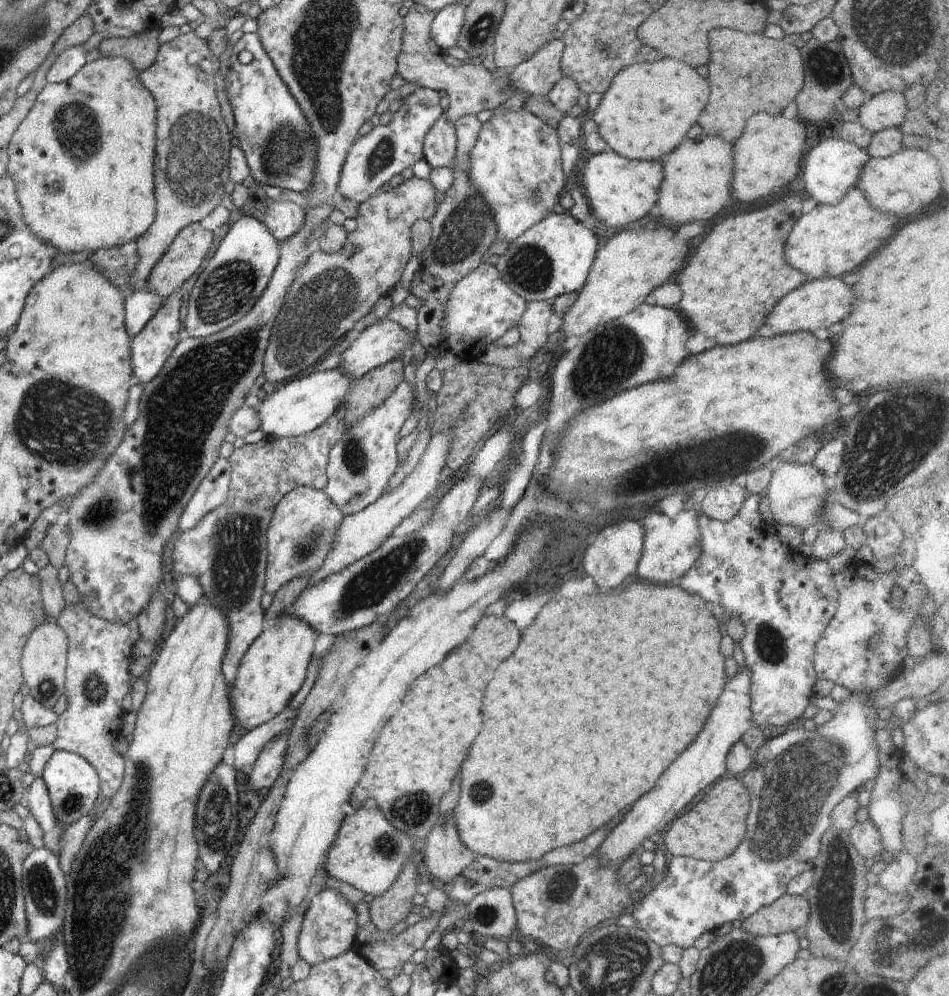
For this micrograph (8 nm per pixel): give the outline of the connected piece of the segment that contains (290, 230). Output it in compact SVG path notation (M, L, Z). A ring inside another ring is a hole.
M268 199L264 214L266 214L264 224L272 236L280 242L296 234L305 217L304 211L297 203L275 199Z

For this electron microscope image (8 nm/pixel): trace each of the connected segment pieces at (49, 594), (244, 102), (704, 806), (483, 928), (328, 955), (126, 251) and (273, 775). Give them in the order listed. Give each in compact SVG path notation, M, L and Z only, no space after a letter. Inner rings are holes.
M46 565L41 568L36 576L39 577L42 590L42 602L49 618L57 618L64 610L66 601L62 597L62 584L58 579L58 568L54 565Z
M244 33L232 45L230 56L225 84L238 132L234 144L238 144L245 154L252 181L299 193L307 191L315 165L315 141L300 106L280 78L258 34ZM242 50L252 52L253 58L249 64L242 64L238 59Z
M726 775L718 779L704 797L688 812L678 815L664 834L666 850L674 857L694 857L705 861L719 861L730 856L744 840L747 814L751 809L749 790L739 776Z
M494 887L477 894L468 904L467 929L489 938L509 940L516 935L517 916L513 905L512 893L506 887Z
M315 889L304 911L301 931L297 938L301 959L313 967L352 950L358 928L357 910L338 889Z
M132 241L111 249L94 251L90 260L111 283L122 286L135 274L139 261L137 244Z
M289 731L273 738L261 751L256 762L247 773L248 788L262 790L270 788L280 774L287 749Z

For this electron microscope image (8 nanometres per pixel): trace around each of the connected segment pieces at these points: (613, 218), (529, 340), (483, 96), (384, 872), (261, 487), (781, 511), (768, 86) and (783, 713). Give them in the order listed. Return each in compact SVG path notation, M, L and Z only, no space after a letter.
M612 150L592 156L588 162L581 164L579 170L589 208L598 220L616 228L616 231L648 216L650 209L658 204L665 178L662 161L630 160Z
M551 301L529 303L516 326L520 333L520 341L539 351L548 342L546 325L552 313Z
M414 4L403 18L405 33L401 42L401 51L397 56L397 72L406 82L415 82L423 88L433 91L445 90L449 97L449 110L445 117L455 125L464 115L477 115L482 110L496 110L514 96L517 89L507 71L488 71L479 61L459 67L449 66L442 59L442 49L432 40L431 24L435 14L424 5Z
M366 799L356 812L341 822L334 844L327 850L324 867L328 876L379 897L398 878L402 866L410 858L417 858L412 849L413 838L394 828L376 804Z
M339 414L316 430L295 437L263 437L257 443L246 443L234 449L228 458L232 465L231 481L224 504L211 510L190 530L184 531L174 542L173 566L180 576L193 576L202 586L203 596L214 604L227 618L229 626L228 642L222 659L222 674L228 684L233 685L241 658L248 647L267 627L265 611L260 599L265 593L267 571L267 530L274 514L275 506L297 486L307 486L323 490L327 483L327 466L331 448L340 440L345 424Z
M795 460L783 462L772 470L772 478L767 486L765 494L772 514L778 523L797 526L804 530L807 526L816 525L820 529L830 529L816 518L816 512L822 500L826 498L826 492L832 490L832 479L829 479L822 471L813 464L800 464Z
M714 28L710 34L710 62L708 84L712 86L706 112L700 114L698 124L710 136L728 138L734 144L742 136L746 120L756 112L778 114L796 98L804 86L803 58L799 48L768 40L762 34L742 34L728 28Z
M749 491L742 508L738 511L738 514L734 518L728 519L726 522L722 522L716 519L711 519L707 514L697 510L697 523L699 524L699 531L701 534L701 553L695 560L694 566L684 576L678 580L678 585L682 587L686 592L699 594L709 605L722 604L725 610L728 610L728 614L740 618L745 628L745 635L742 641L743 652L745 656L745 662L747 668L751 674L750 683L750 696L751 696L751 713L752 722L754 726L762 729L770 729L778 726L778 728L786 728L790 725L792 720L801 718L804 714L806 707L811 704L811 700L814 698L814 686L817 680L817 672L815 669L815 647L817 641L824 634L824 630L828 626L828 623L834 618L839 594L835 587L834 577L831 568L824 559L817 559L812 557L809 552L796 552L784 546L784 543L779 539L775 525L767 523L758 513L758 503L761 500L759 493Z

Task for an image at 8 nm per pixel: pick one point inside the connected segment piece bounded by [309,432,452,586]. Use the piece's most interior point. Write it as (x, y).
(360, 533)

